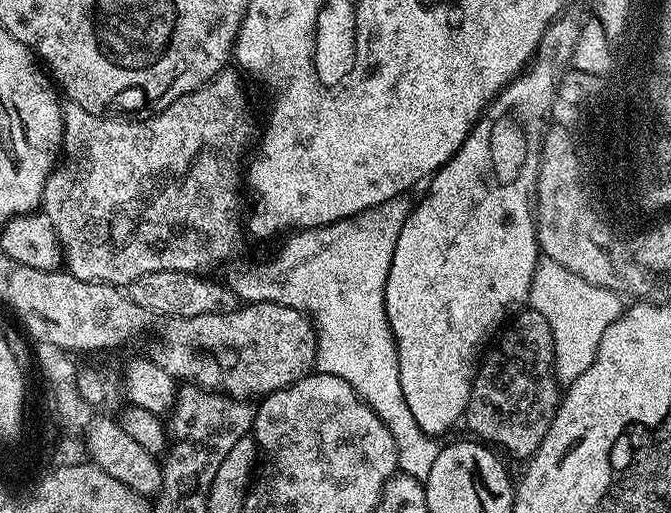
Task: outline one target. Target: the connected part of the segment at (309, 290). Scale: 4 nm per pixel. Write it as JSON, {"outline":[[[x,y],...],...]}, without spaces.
{"outline":[[[407,195],[395,196],[350,220],[339,220],[333,224],[326,224],[323,228],[293,231],[287,237],[289,240],[285,242],[284,249],[273,260],[264,260],[261,264],[248,264],[245,268],[238,269],[229,280],[226,280],[226,284],[240,302],[281,304],[298,310],[311,319],[316,332],[315,371],[342,378],[342,382],[349,384],[364,399],[366,406],[370,406],[370,410],[378,414],[394,438],[397,469],[403,475],[423,482],[429,477],[430,469],[434,466],[442,446],[435,437],[419,428],[414,416],[410,414],[410,406],[406,406],[406,398],[402,394],[396,343],[384,305],[386,278],[390,262],[394,258],[394,246],[410,211],[408,199]]]}

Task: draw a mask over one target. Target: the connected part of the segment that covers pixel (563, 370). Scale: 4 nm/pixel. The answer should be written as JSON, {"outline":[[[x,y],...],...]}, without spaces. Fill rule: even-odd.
{"outline":[[[544,258],[536,265],[536,273],[528,291],[527,303],[531,311],[542,314],[550,322],[554,338],[554,358],[556,359],[556,378],[561,385],[573,384],[596,360],[602,334],[617,320],[622,311],[621,297],[609,288],[594,286],[578,274],[570,274],[566,266]]]}

